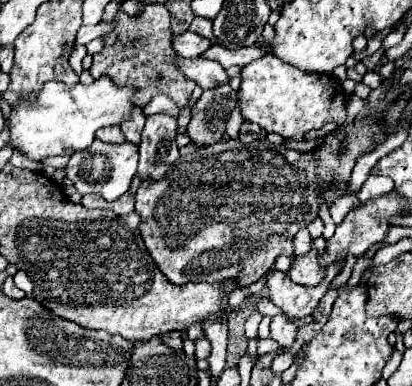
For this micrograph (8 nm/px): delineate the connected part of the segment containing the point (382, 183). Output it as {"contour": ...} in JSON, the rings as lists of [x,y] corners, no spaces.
{"contour":[[[370,174],[357,193],[357,197],[361,204],[365,204],[368,200],[377,198],[393,189],[394,182],[391,178]]]}

